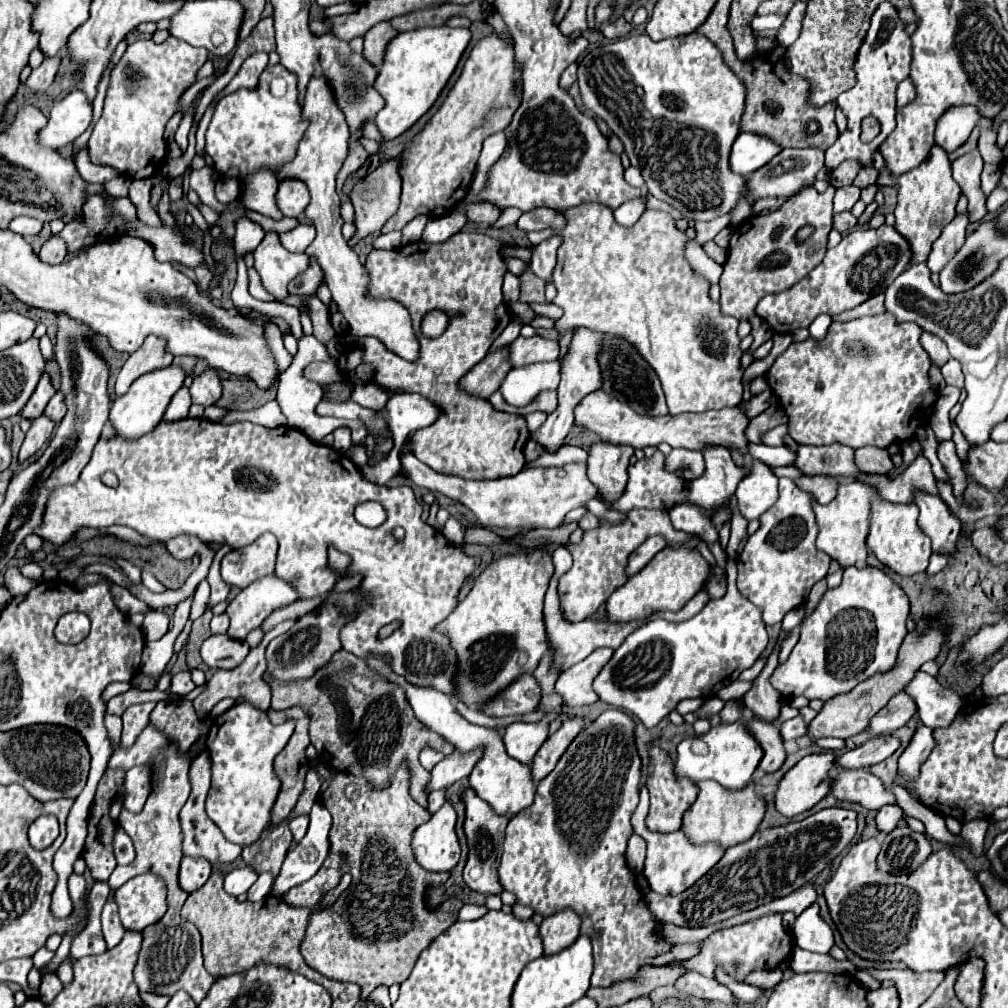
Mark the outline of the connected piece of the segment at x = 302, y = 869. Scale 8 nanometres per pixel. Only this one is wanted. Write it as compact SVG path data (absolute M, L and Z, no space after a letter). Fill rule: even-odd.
M316 802L310 812L310 826L306 836L288 852L282 870L272 886L272 894L286 894L290 888L310 880L328 856L330 842L330 812Z

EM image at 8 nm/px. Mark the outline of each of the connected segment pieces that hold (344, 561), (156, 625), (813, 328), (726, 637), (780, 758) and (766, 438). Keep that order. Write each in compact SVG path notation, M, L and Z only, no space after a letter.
M330 546L330 550L328 550L328 562L330 562L330 568L338 576L346 576L346 570L350 566L350 556L348 554L342 554L340 550L334 550L334 546Z
M156 610L148 612L142 624L146 640L160 640L168 632L168 628L170 628L170 618L164 612L156 612Z
M826 314L818 316L818 318L810 324L810 336L816 338L816 340L822 340L822 338L826 336L826 330L828 330L830 324L832 324L832 318L830 318L830 316L826 316Z
M735 494L730 506L733 509L730 538L726 547L729 557L726 565L727 592L720 600L710 600L696 616L684 622L668 622L656 618L646 626L632 632L614 658L602 668L594 680L594 690L602 702L612 704L630 716L638 718L646 728L656 726L666 718L680 700L714 696L724 682L732 682L742 670L750 668L768 644L766 626L760 618L758 606L746 602L736 588L737 559L747 539L748 521L738 510Z
M756 716L750 718L746 724L748 724L748 728L754 734L754 738L760 742L760 746L764 750L764 758L762 758L758 768L764 774L776 772L784 764L784 760L786 760L786 750L784 750L784 742L782 742L780 730L774 724L760 722Z
M776 426L774 430L768 430L766 434L762 434L760 442L766 444L766 446L780 446L782 444L782 438L788 434L788 426Z

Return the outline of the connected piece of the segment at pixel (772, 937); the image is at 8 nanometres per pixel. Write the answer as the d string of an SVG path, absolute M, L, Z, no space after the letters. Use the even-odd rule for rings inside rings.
M768 914L758 920L714 932L710 938L706 938L702 942L702 952L698 956L694 956L692 960L682 962L682 967L700 972L706 978L714 978L714 968L716 968L716 964L720 964L730 976L734 976L736 980L742 982L752 970L776 968L786 958L790 960L790 954L792 954L792 936L782 926L782 914ZM734 962L740 964L738 970L734 968Z

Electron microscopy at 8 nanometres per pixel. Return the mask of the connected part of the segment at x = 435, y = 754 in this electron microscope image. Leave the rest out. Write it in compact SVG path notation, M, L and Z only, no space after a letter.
M424 746L424 750L420 752L420 764L422 764L428 772L430 772L442 758L444 758L444 756L442 756L438 750L430 748L430 746Z

